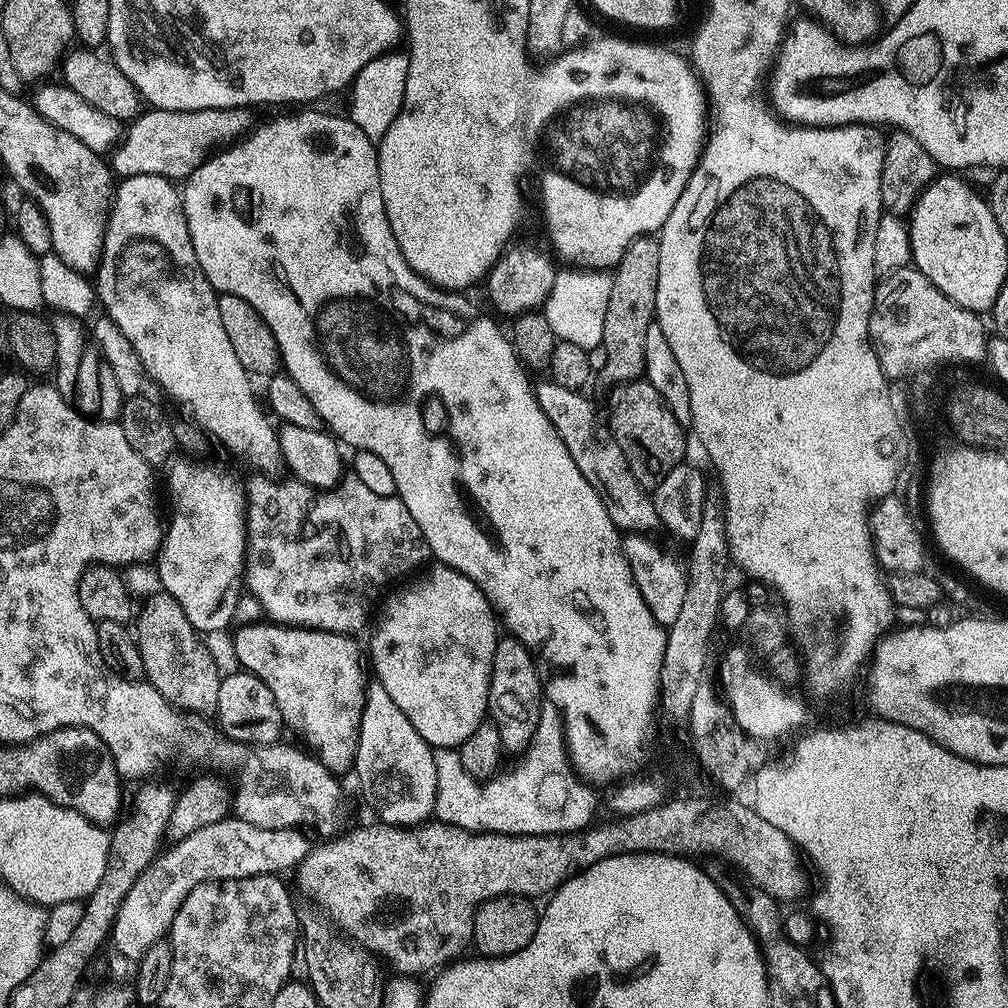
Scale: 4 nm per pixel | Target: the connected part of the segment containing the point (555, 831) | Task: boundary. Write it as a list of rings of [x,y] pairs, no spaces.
[[[549,702],[540,708],[538,726],[534,730],[520,759],[508,770],[503,769],[485,781],[483,792],[481,781],[475,779],[463,766],[457,749],[440,748],[435,751],[435,766],[438,770],[438,793],[435,795],[434,816],[439,823],[454,825],[468,832],[492,832],[509,836],[559,836],[583,831],[593,821],[596,796],[593,788],[579,776],[571,761],[564,730],[564,717],[559,708]]]

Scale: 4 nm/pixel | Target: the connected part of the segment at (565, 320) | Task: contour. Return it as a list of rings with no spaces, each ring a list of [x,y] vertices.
[[[572,266],[569,272],[557,271],[556,281],[543,306],[544,317],[554,329],[557,340],[574,342],[574,346],[598,348],[604,343],[602,326],[606,322],[606,302],[610,302],[612,277],[604,270]]]

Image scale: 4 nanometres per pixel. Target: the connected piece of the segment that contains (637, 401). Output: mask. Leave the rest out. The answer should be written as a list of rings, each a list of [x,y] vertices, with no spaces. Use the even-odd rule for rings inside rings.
[[[646,378],[615,385],[611,391],[612,393],[608,396],[606,423],[612,429],[612,436],[618,442],[618,446],[622,446],[622,454],[626,454],[626,462],[630,462],[630,474],[634,474],[634,478],[638,478],[638,486],[642,486],[651,494],[660,485],[662,478],[666,478],[666,474],[670,474],[670,470],[674,470],[674,466],[685,463],[685,425],[680,424],[678,418],[674,418],[674,414],[670,414],[663,398],[658,394],[658,390],[654,390],[654,386],[650,386],[650,382]]]

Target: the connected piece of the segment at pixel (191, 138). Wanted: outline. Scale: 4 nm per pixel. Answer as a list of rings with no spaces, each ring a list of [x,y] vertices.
[[[152,108],[151,110],[141,111],[140,115],[135,120],[131,121],[123,129],[122,139],[117,143],[116,147],[110,152],[110,167],[117,177],[123,178],[125,176],[141,176],[142,174],[150,174],[151,176],[165,176],[166,179],[173,182],[183,182],[187,180],[190,174],[194,174],[194,170],[198,170],[198,166],[203,164],[210,155],[210,149],[214,144],[216,146],[226,146],[231,142],[238,140],[244,133],[253,127],[254,119],[253,113],[246,108],[215,108],[214,110],[162,110],[161,108]]]

